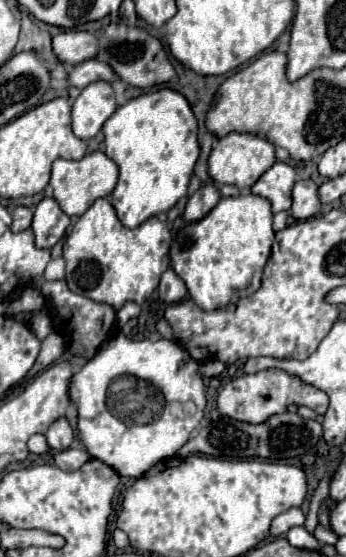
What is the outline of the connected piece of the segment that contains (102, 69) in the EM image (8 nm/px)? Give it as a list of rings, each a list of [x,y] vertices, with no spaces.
[[[94,58],[72,66],[72,70],[68,72],[68,82],[70,82],[70,86],[76,86],[76,88],[84,88],[86,84],[92,84],[96,80],[114,82],[116,76],[114,76],[114,70],[108,64],[102,64]]]

